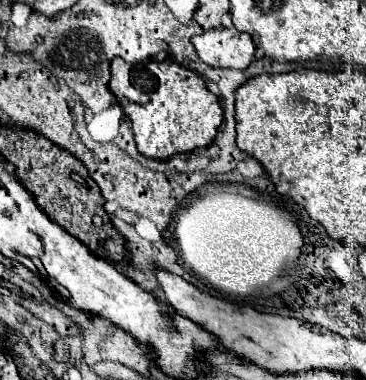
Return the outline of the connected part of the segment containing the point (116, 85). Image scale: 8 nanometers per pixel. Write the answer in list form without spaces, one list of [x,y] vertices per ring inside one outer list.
[[[114,59],[110,89],[124,107],[124,115],[132,121],[138,151],[152,159],[168,159],[168,155],[210,145],[222,123],[220,101],[208,91],[204,77],[184,69],[174,59],[152,59],[136,65]]]

